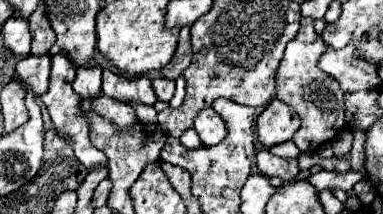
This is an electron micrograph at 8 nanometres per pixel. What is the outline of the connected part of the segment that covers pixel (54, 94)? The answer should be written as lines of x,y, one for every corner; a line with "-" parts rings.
54,55
52,57
52,71
50,71
50,89
40,99
46,105
58,135
64,137
68,143
72,143
74,155
88,169
88,167
94,167
96,163
106,163
106,159
104,159
104,153
96,151
96,147
92,147
92,143
88,139
88,119
82,113
82,99
72,89
74,71
76,71
74,65
64,55

